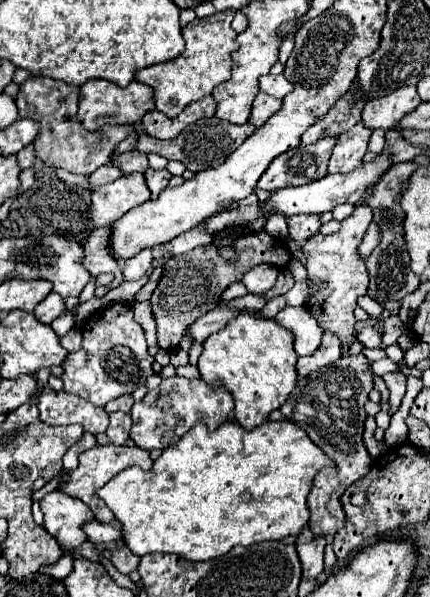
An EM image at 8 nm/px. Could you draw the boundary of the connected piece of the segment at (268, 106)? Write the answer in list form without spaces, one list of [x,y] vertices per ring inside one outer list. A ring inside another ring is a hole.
[[[259,92],[259,94],[255,96],[255,100],[253,100],[253,112],[251,112],[251,116],[249,116],[249,122],[259,128],[259,126],[263,126],[273,114],[277,114],[277,112],[281,110],[281,106],[283,106],[281,100]]]

